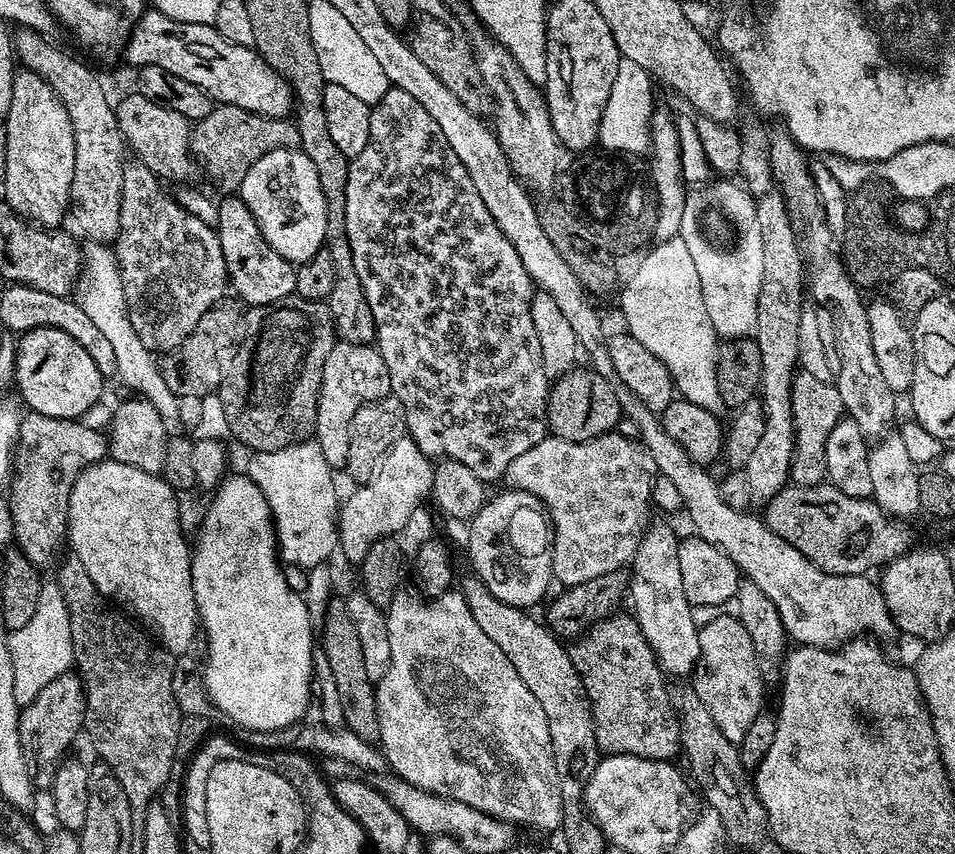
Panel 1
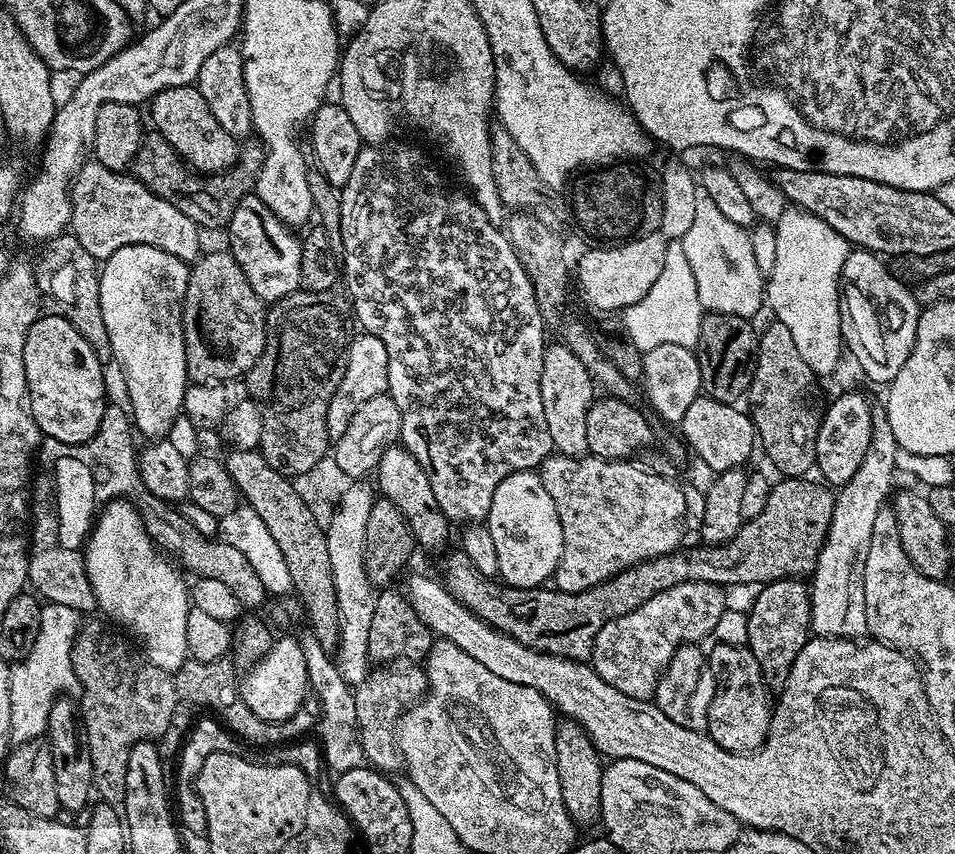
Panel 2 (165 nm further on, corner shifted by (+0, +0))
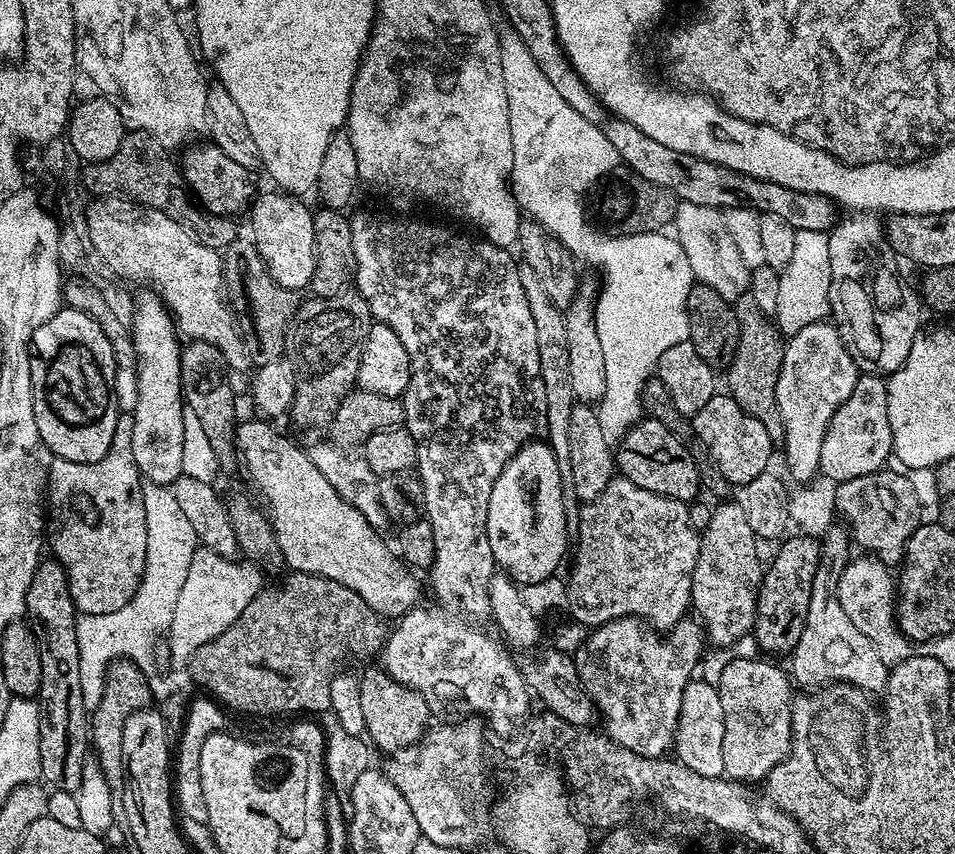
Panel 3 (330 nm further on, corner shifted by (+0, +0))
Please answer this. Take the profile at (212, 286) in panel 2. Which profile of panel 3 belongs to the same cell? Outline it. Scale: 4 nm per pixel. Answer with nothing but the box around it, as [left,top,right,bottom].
[222,238,302,361]

